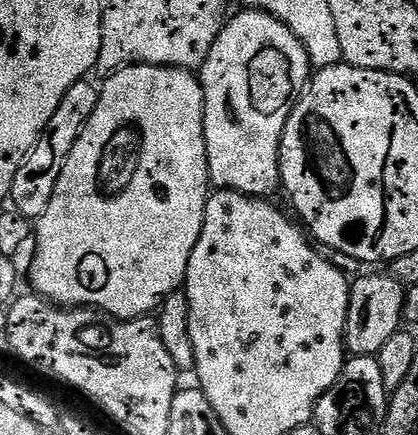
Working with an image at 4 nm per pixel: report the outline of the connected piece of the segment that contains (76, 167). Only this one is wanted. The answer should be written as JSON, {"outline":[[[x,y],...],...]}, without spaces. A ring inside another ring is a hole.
{"outline":[[[128,64],[125,68],[118,68],[106,80],[109,81],[105,85],[102,83],[97,93],[95,114],[91,114],[75,146],[71,146],[67,162],[63,162],[63,174],[59,174],[59,182],[55,182],[55,194],[51,194],[51,203],[35,221],[37,249],[33,252],[29,280],[33,283],[32,291],[36,295],[44,296],[55,304],[95,308],[115,320],[138,320],[141,316],[156,313],[165,299],[184,285],[195,242],[199,242],[201,237],[205,207],[211,195],[205,145],[205,99],[200,79],[187,68],[168,68],[158,64]]]}

